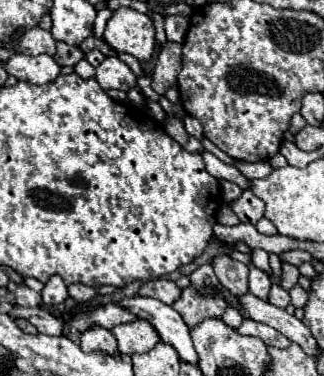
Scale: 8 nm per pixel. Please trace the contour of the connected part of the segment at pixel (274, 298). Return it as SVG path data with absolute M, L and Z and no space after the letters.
M272 285L272 289L270 289L270 303L280 307L280 309L286 309L290 305L288 291L284 291L280 285Z

